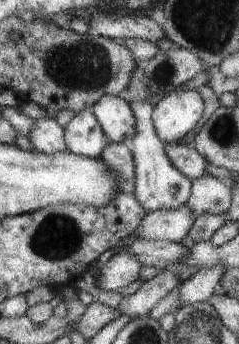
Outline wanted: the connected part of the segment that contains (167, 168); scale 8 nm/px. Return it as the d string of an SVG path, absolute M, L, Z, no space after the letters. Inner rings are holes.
M136 61L136 67L131 71L130 83L128 83L123 98L127 101L135 117L135 132L129 142L132 159L135 165L134 191L132 195L137 199L145 212L161 210L166 208L177 208L185 203L190 193L191 179L183 176L166 157L164 144L156 135L151 111L153 105L148 103L146 97L149 95L147 85L143 80L145 61Z

